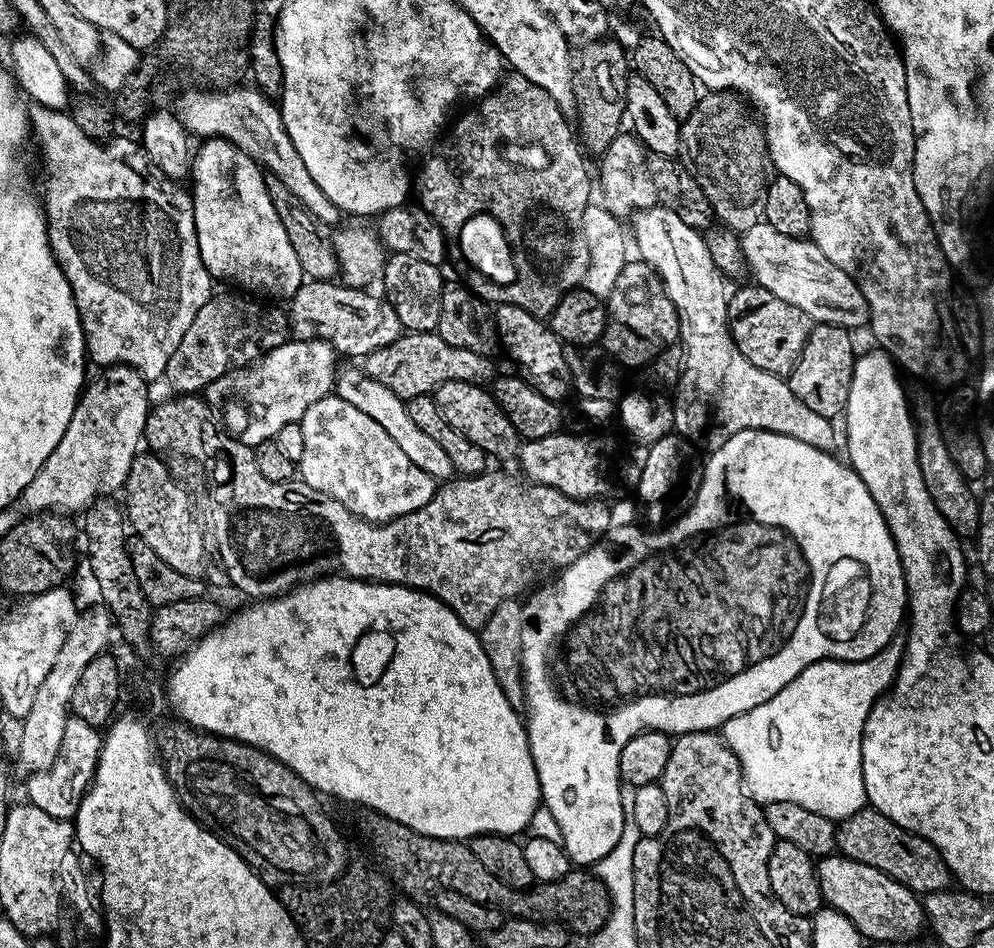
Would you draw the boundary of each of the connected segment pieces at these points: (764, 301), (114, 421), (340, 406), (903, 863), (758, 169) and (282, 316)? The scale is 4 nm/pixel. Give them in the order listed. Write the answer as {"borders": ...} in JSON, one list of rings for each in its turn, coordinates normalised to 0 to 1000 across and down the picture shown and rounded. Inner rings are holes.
{"borders":[[[[764,302],[744,304],[732,313],[732,347],[746,373],[759,386],[789,397],[797,391],[811,363],[811,357],[819,344],[819,339],[803,323],[787,319],[783,310]]],[[[115,384],[106,387],[98,393],[96,400],[90,402],[81,415],[74,437],[71,438],[70,448],[58,466],[58,470],[50,477],[50,482],[31,505],[30,512],[23,518],[20,530],[30,538],[54,540],[66,538],[81,541],[95,532],[98,525],[114,522],[119,515],[124,516],[128,509],[131,492],[137,484],[140,470],[144,465],[146,445],[151,434],[149,426],[149,403],[141,392],[129,384]]],[[[331,416],[316,424],[301,449],[306,463],[301,505],[308,513],[335,523],[363,549],[389,551],[429,534],[437,525],[440,507],[429,496],[416,492],[400,466],[372,437],[364,437],[360,428],[352,428],[344,419]]],[[[876,850],[864,852],[842,868],[841,892],[844,902],[871,914],[879,914],[879,918],[887,918],[923,943],[955,940],[960,928],[948,901],[935,886],[913,878],[903,871],[903,867],[891,863],[891,859]]],[[[712,97],[706,102],[703,102],[700,113],[698,114],[696,120],[692,122],[690,127],[685,130],[684,134],[684,149],[686,151],[686,156],[693,171],[693,174],[697,180],[697,186],[702,192],[703,196],[708,199],[710,209],[714,212],[714,217],[716,219],[717,227],[724,232],[732,243],[740,247],[747,247],[751,243],[756,241],[756,238],[761,238],[763,235],[768,233],[770,224],[770,213],[771,213],[771,200],[774,199],[774,192],[777,185],[780,182],[780,177],[778,175],[778,169],[775,167],[773,147],[770,146],[770,139],[768,132],[760,124],[755,124],[748,114],[751,115],[749,107],[741,99],[737,97]]],[[[218,307],[191,340],[179,369],[171,373],[163,398],[177,416],[201,416],[219,399],[234,390],[245,390],[259,383],[266,372],[284,365],[290,358],[290,335],[285,324],[269,325],[258,316]]]]}

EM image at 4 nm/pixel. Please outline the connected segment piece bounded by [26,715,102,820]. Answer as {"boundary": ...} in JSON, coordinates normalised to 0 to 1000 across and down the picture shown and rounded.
{"boundary":[[[69,754],[66,768],[62,770],[62,783],[58,787],[58,795],[54,804],[40,814],[33,814],[28,822],[27,847],[38,850],[38,854],[46,854],[50,863],[72,865],[76,860],[82,842],[88,838],[89,830],[99,808],[101,787],[103,784],[102,769],[91,766],[82,757]]]}

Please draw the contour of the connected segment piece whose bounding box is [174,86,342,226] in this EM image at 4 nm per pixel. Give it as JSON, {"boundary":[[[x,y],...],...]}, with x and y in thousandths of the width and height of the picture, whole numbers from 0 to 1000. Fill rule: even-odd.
{"boundary":[[[234,91],[225,96],[203,95],[205,97],[193,93],[175,111],[176,122],[194,145],[221,145],[237,152],[254,165],[260,174],[265,175],[269,185],[280,188],[280,192],[284,192],[284,196],[288,196],[292,205],[299,207],[303,217],[313,228],[317,228],[323,237],[337,237],[337,232],[343,231],[344,225],[336,217],[336,213],[332,213],[332,209],[328,209],[328,205],[324,205],[324,200],[320,200],[320,194],[316,192],[316,188],[312,188],[312,181],[305,174],[304,167],[300,167],[296,150],[292,150],[292,141],[288,141],[281,113],[261,93],[245,92]]]}

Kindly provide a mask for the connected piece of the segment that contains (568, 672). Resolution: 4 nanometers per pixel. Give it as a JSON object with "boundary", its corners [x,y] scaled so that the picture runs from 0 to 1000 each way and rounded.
{"boundary":[[[746,454],[742,458],[730,462],[730,466],[726,466],[721,473],[715,474],[714,480],[716,482],[710,487],[707,486],[706,489],[706,505],[704,516],[700,519],[700,528],[679,552],[675,555],[665,556],[663,559],[652,559],[656,561],[647,561],[644,557],[622,558],[623,556],[613,560],[607,572],[597,574],[593,582],[586,584],[576,595],[565,600],[558,610],[552,611],[548,615],[552,616],[547,621],[544,619],[538,626],[540,629],[536,631],[535,638],[532,636],[529,641],[531,655],[528,657],[527,668],[525,669],[523,708],[527,711],[527,747],[529,748],[531,786],[541,816],[546,851],[553,854],[553,859],[557,861],[558,866],[564,872],[567,895],[571,899],[572,908],[579,914],[599,914],[606,905],[610,905],[610,901],[614,901],[614,897],[618,897],[618,892],[622,892],[622,884],[626,884],[630,863],[626,859],[626,842],[624,841],[626,834],[624,796],[626,795],[626,787],[630,787],[630,783],[634,783],[634,778],[638,778],[644,772],[653,770],[683,774],[685,772],[714,772],[723,769],[734,757],[738,757],[751,749],[759,749],[759,745],[767,745],[767,741],[779,736],[779,732],[783,732],[783,728],[787,728],[787,724],[799,719],[799,715],[803,715],[803,711],[807,711],[807,707],[811,707],[811,703],[815,703],[819,698],[824,696],[870,696],[879,690],[883,690],[890,681],[902,674],[901,666],[904,665],[905,657],[907,657],[907,662],[911,654],[913,619],[909,613],[909,598],[905,592],[901,573],[889,550],[889,543],[885,541],[879,525],[875,521],[875,517],[871,517],[871,508],[867,508],[867,504],[863,504],[861,497],[848,484],[845,484],[846,486],[840,485],[840,480],[837,477],[823,475],[811,466],[805,466],[803,462],[795,462],[791,458],[772,456],[771,454]]]}

